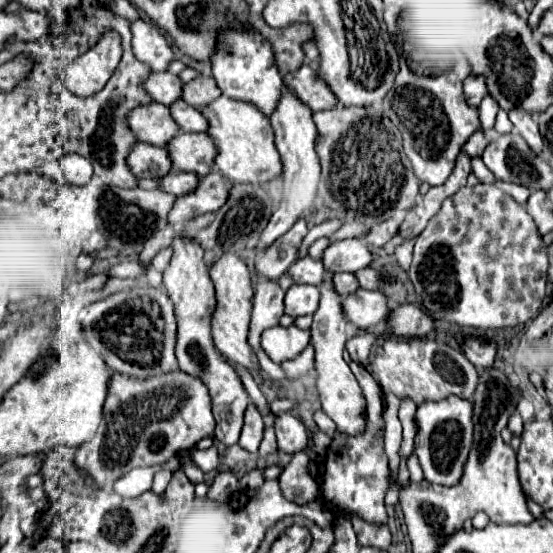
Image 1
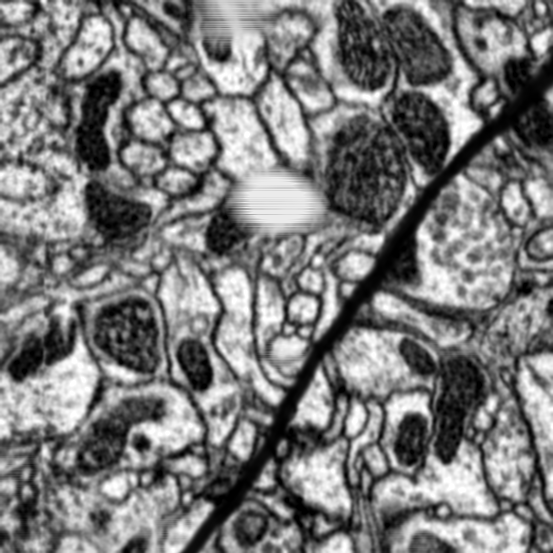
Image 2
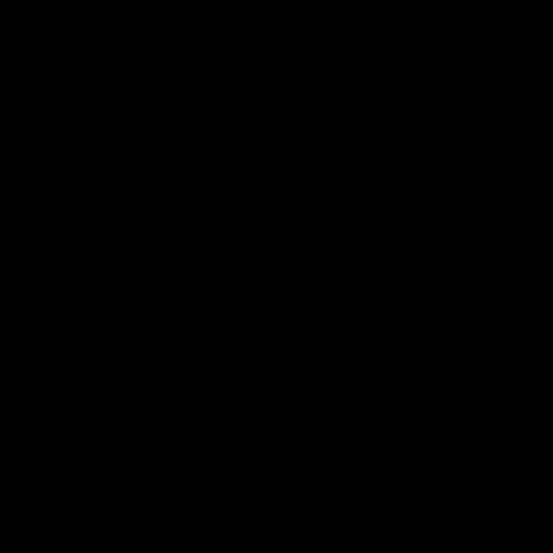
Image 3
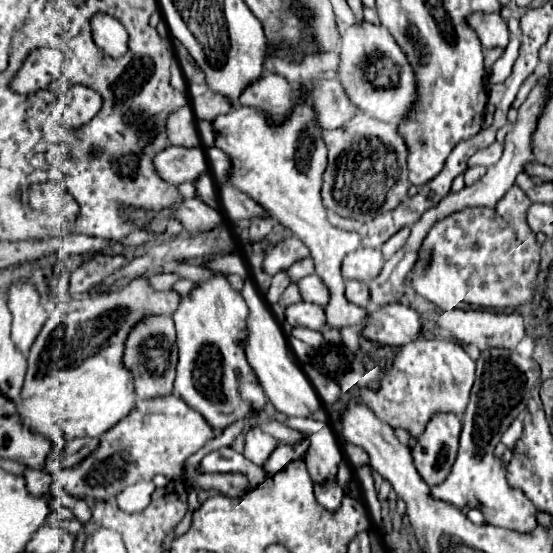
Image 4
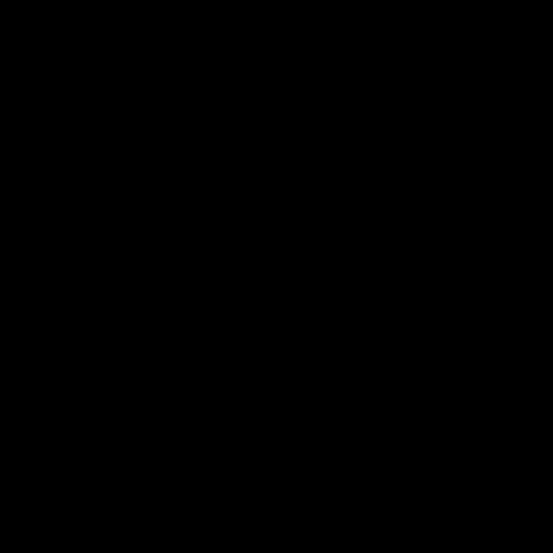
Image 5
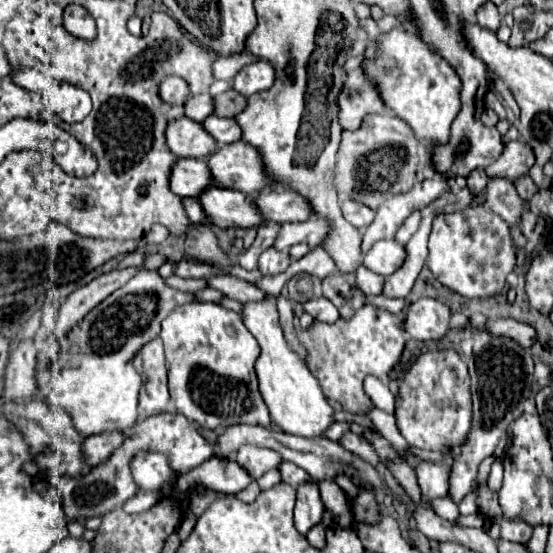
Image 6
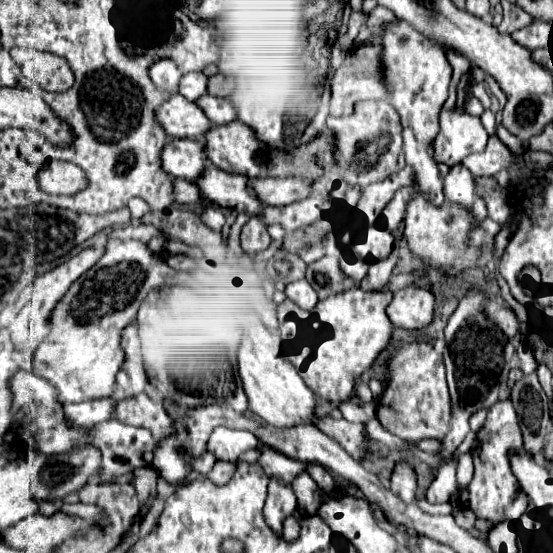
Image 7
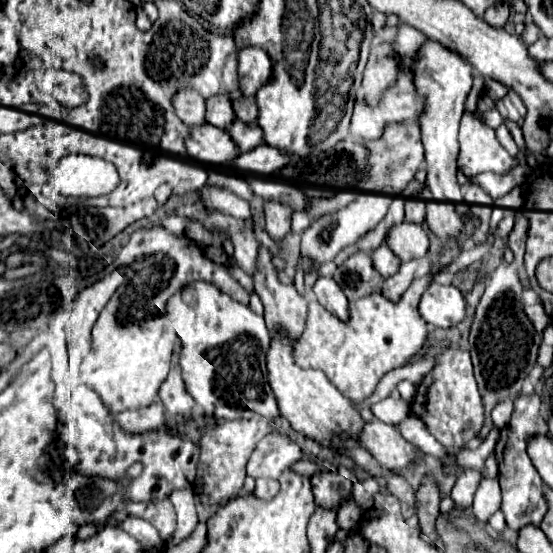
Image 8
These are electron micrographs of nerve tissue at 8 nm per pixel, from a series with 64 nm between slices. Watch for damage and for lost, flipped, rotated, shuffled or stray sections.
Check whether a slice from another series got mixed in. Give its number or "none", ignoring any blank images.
none

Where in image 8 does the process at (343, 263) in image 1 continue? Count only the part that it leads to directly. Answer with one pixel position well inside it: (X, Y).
(409, 241)

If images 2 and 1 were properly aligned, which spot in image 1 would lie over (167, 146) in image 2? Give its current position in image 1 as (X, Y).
(180, 150)

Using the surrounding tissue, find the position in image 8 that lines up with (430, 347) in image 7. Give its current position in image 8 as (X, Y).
(455, 344)

